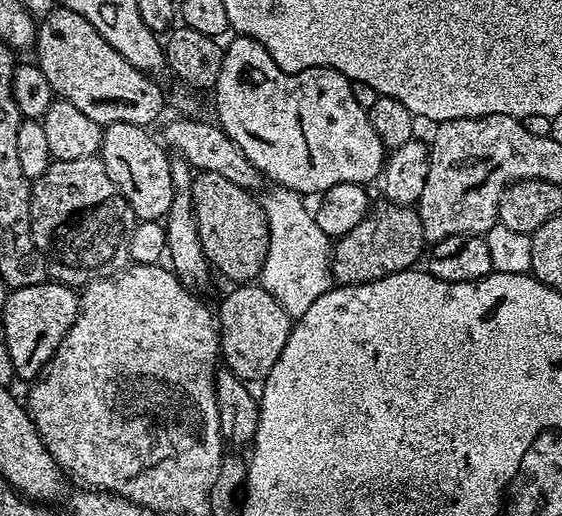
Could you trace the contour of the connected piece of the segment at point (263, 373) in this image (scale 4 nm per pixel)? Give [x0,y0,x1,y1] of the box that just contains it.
[216,283,292,383]

